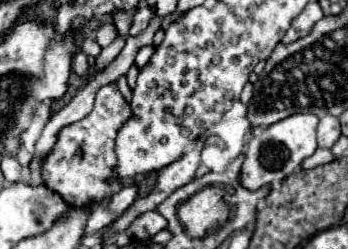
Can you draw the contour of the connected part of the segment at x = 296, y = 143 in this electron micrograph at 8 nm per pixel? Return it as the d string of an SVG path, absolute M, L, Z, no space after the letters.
M296 113L296 115L290 115L282 121L266 127L264 131L258 131L248 143L248 153L246 153L246 161L242 165L242 177L240 177L242 185L248 189L258 189L262 185L272 183L274 179L284 179L294 169L298 169L302 165L302 161L306 157L314 155L314 151L318 149L316 125L318 125L316 115Z

